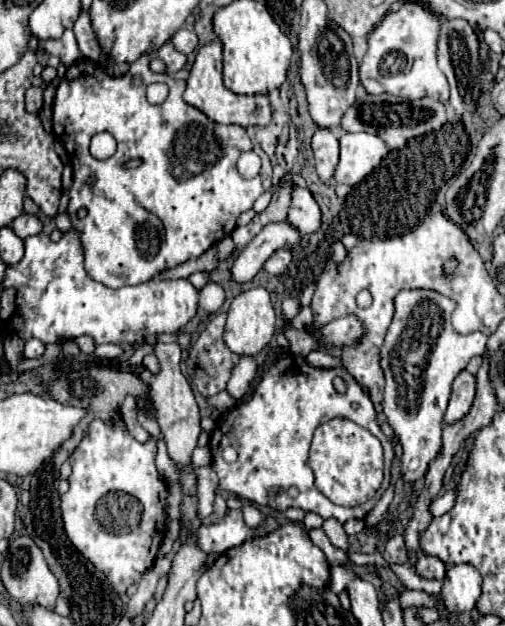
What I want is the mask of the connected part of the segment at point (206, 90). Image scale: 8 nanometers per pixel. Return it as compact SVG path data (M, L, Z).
M209 42L205 46L199 48L195 62L191 66L189 78L187 78L187 88L185 88L185 102L199 108L201 112L205 112L213 122L219 124L239 124L243 128L247 126L255 126L255 124L269 124L271 122L271 108L269 108L269 98L267 96L241 96L241 94L233 94L231 90L225 88L223 80L221 80L221 42Z

